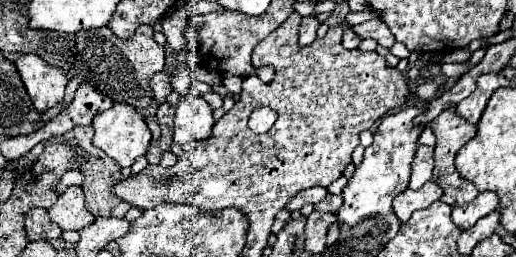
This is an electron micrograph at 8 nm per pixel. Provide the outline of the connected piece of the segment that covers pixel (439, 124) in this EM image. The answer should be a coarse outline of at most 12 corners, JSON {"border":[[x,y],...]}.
{"border":[[454,108],[432,120],[436,136],[432,180],[440,200],[464,206],[478,196],[454,168],[456,152],[476,126]]}

